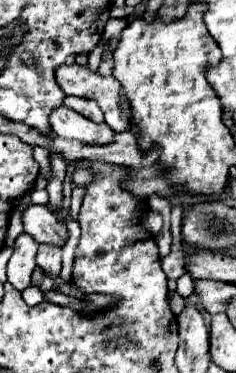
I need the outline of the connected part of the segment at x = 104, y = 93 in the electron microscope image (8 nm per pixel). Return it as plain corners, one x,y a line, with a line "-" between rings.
60,66
56,70
56,80
60,88
70,96
90,98
96,100
100,110
104,112
106,124
114,132
132,130
128,120
128,106
122,102
120,106
120,88
114,78
100,76
98,72
92,72
88,66

